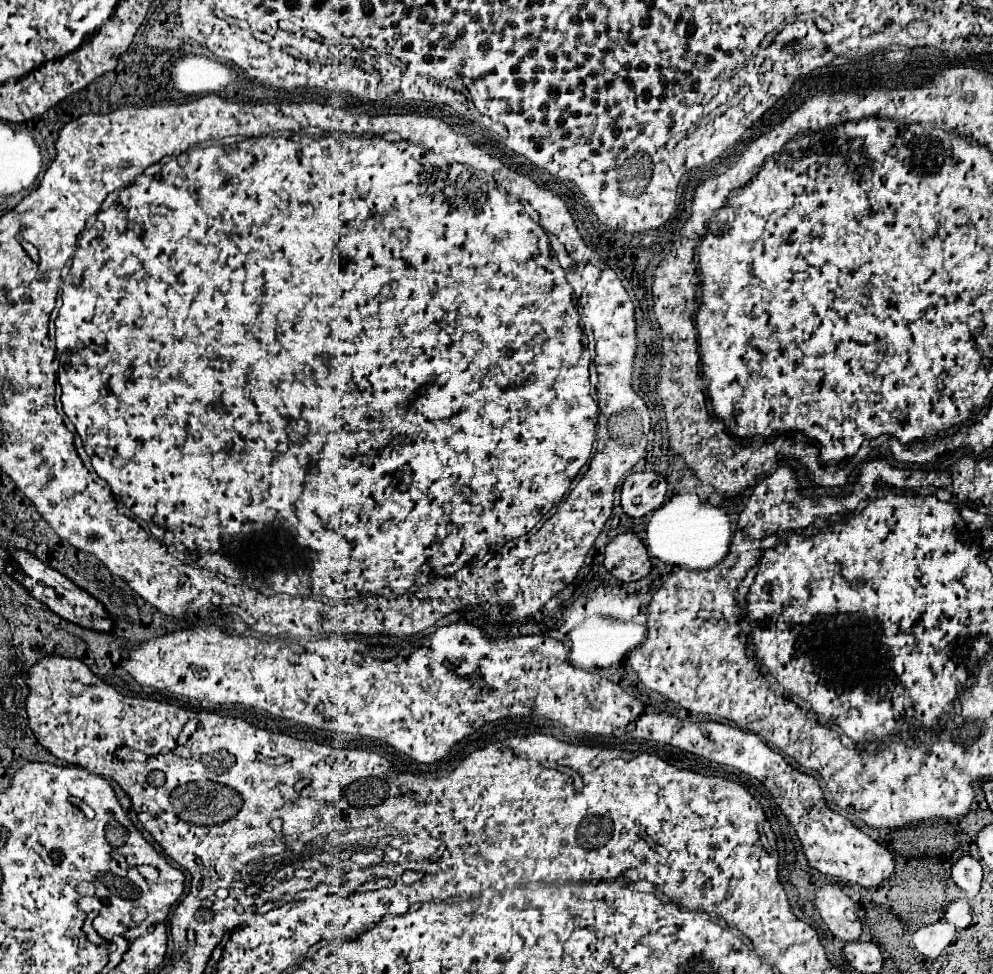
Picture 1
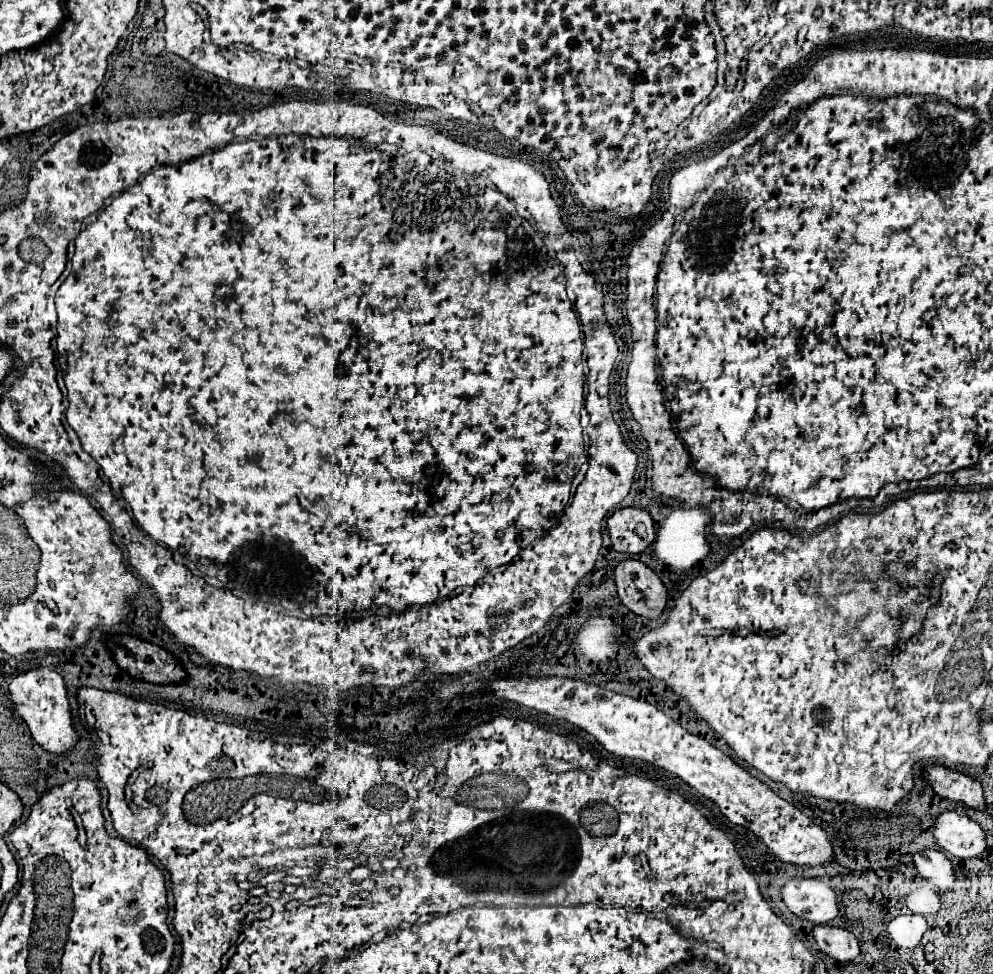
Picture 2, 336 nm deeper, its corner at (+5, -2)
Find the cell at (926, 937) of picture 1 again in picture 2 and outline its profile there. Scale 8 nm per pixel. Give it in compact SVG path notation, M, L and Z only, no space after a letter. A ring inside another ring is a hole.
M899 915L887 925L887 935L905 949L915 949L927 931L927 921L923 915Z

